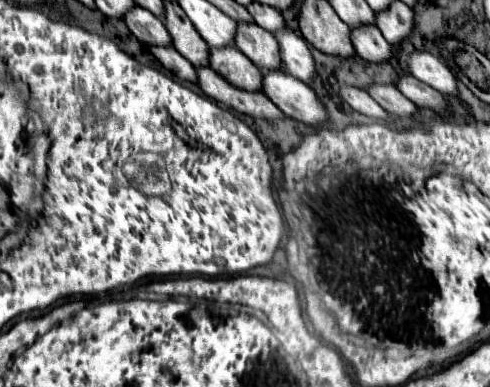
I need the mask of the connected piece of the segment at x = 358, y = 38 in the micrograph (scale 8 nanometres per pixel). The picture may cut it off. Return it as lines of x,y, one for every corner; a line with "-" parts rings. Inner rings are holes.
366,23
358,27
350,27
350,41
354,51
372,63
382,63
390,57
390,43
382,37
378,27

